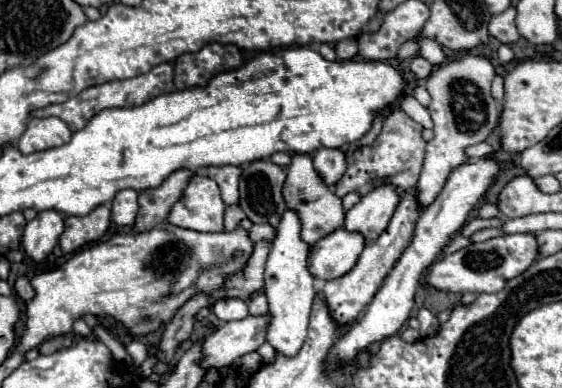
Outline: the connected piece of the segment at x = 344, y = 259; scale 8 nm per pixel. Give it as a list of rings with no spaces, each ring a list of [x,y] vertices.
[[[344,228],[334,230],[310,248],[308,270],[314,278],[334,280],[350,272],[364,250],[364,238],[358,232],[348,232]]]

